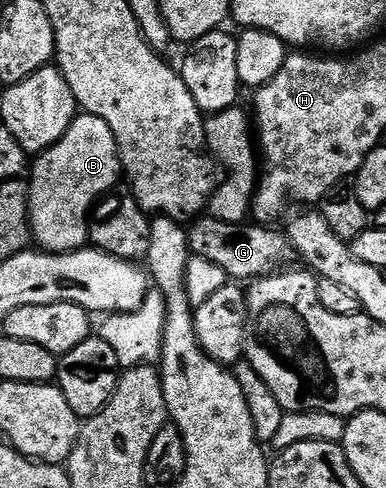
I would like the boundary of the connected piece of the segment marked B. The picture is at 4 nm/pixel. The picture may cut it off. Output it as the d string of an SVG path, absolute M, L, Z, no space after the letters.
M86 112L76 113L65 136L38 155L34 162L27 195L27 216L34 245L48 254L84 249L89 242L87 213L91 205L99 194L113 189L123 174L117 140L109 124Z

